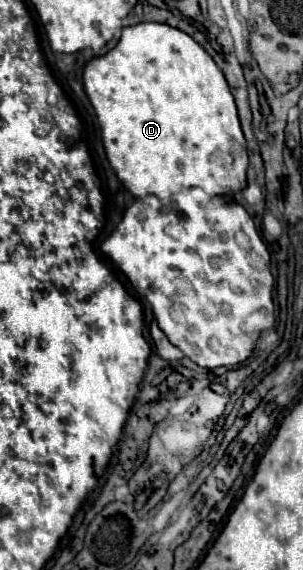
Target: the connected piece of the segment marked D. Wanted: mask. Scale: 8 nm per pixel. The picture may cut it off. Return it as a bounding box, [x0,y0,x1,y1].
[83,21,249,199]

